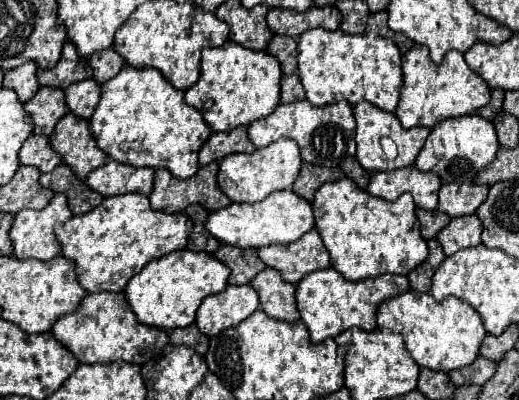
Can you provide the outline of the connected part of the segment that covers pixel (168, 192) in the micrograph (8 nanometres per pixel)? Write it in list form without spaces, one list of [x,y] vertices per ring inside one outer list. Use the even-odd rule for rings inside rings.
[[[217,161],[199,167],[199,171],[191,179],[177,179],[167,169],[157,169],[155,171],[155,187],[153,187],[153,193],[149,195],[153,209],[163,211],[163,213],[181,213],[191,203],[201,203],[209,211],[217,211],[217,209],[231,205],[231,199],[225,197],[225,193],[217,185],[217,171],[219,171]]]

